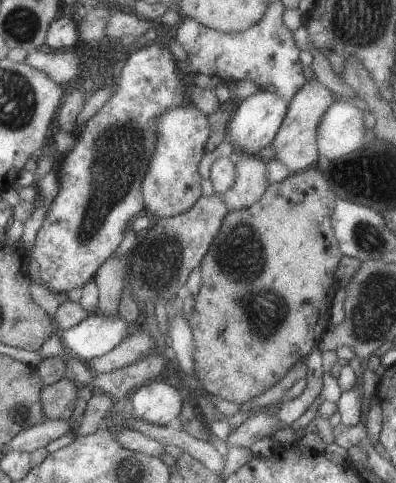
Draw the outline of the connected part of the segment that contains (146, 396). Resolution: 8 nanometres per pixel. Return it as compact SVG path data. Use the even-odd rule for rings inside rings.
M152 379L137 388L131 395L130 403L135 417L165 426L179 415L182 399L182 393L172 383Z

